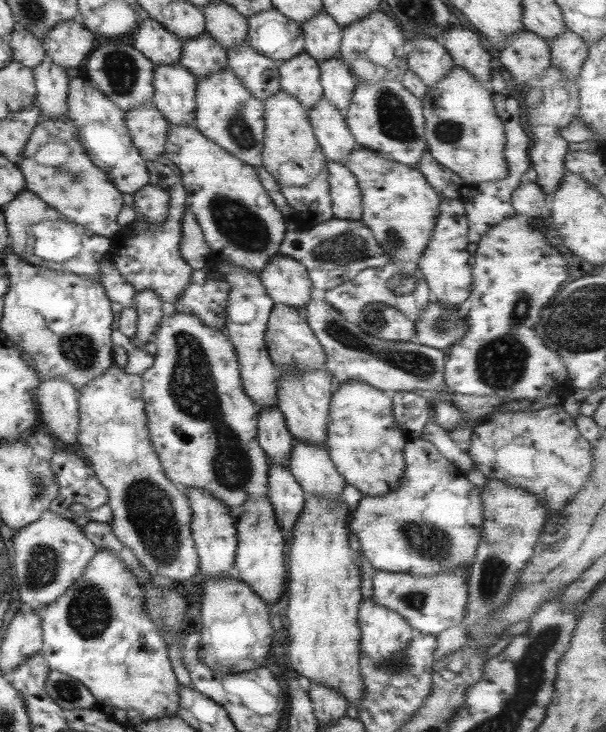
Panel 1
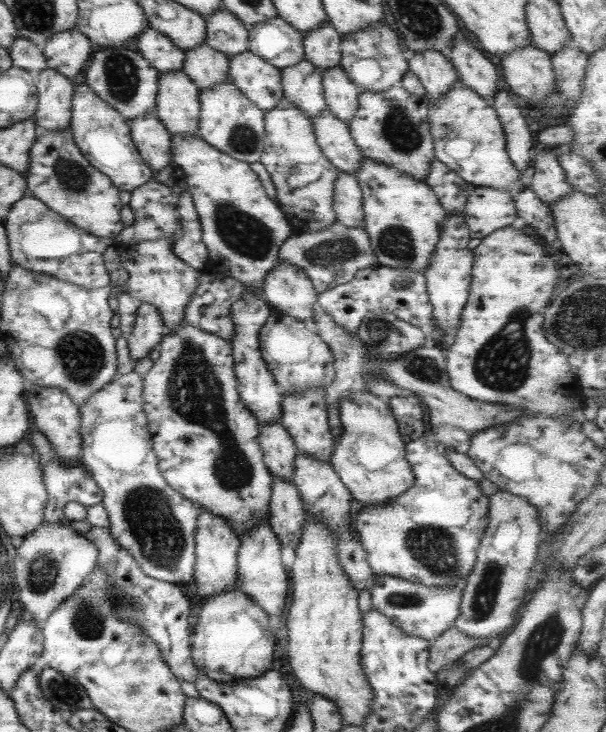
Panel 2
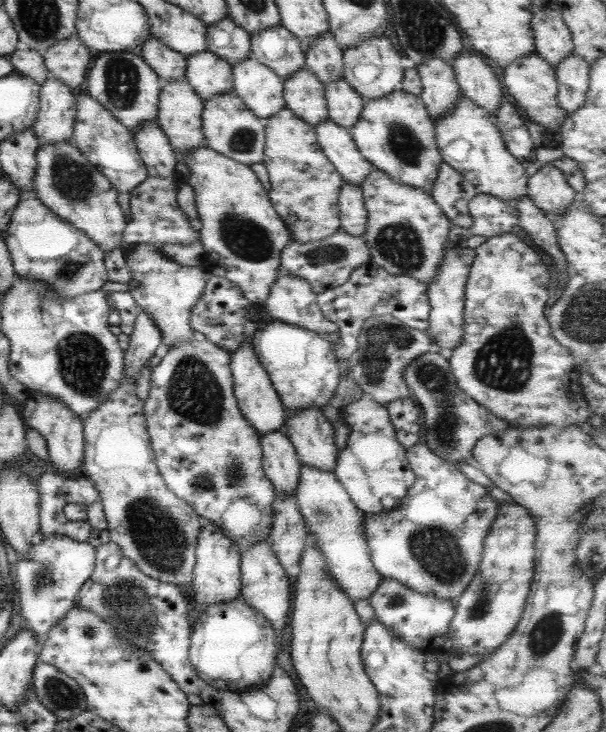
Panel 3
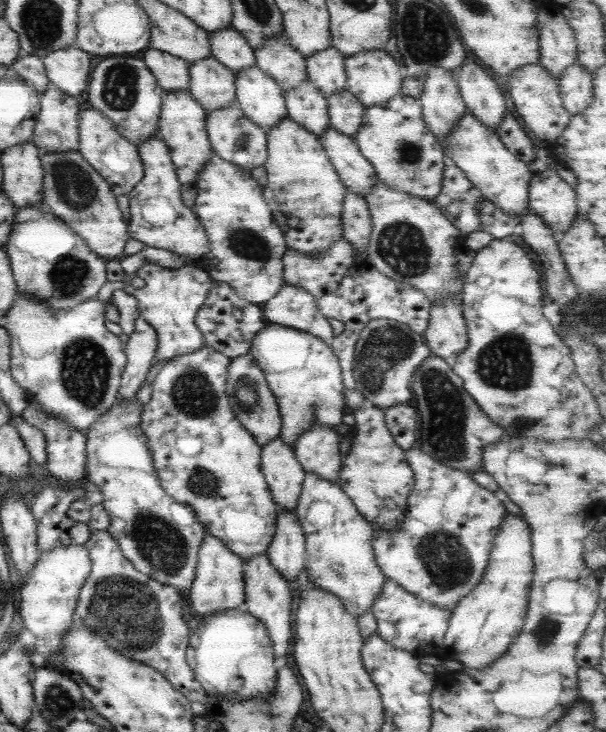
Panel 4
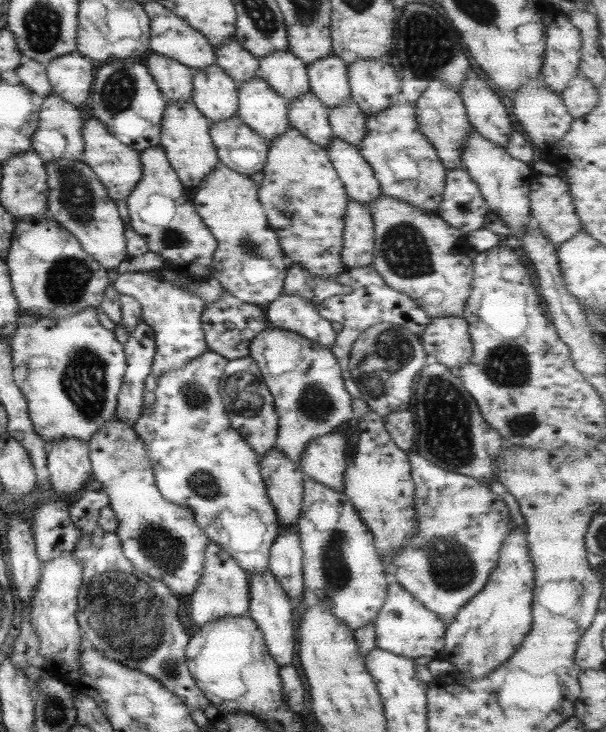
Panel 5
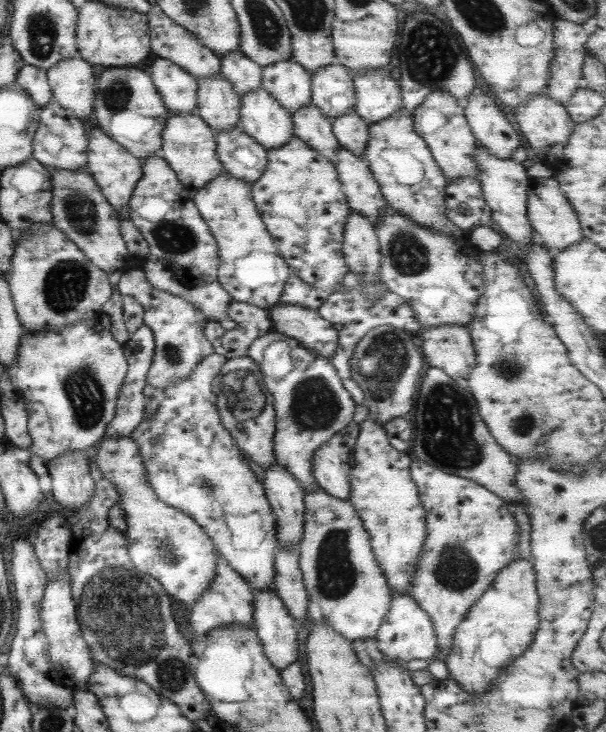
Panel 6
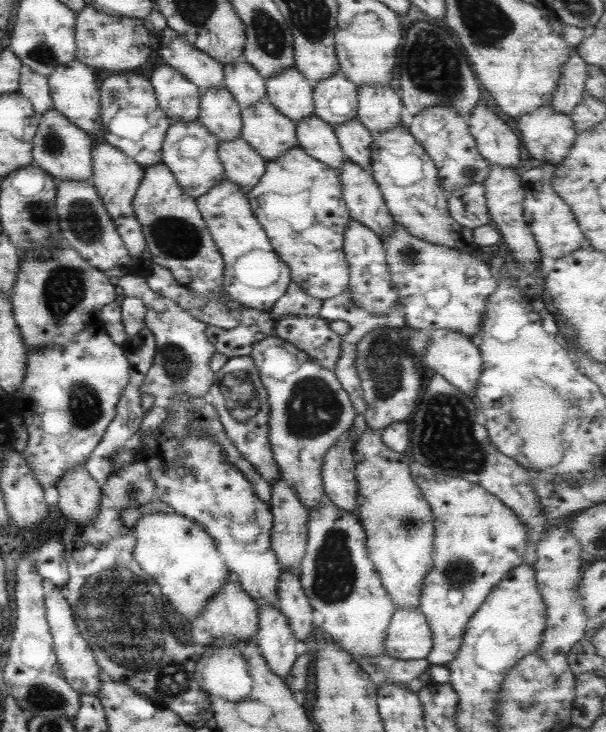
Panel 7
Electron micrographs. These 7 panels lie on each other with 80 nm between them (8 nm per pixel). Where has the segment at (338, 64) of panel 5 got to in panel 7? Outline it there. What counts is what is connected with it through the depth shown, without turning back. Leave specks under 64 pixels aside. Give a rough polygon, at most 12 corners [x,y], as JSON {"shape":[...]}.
{"shape":[[338,71],[315,82],[313,112],[329,127],[356,118],[357,87]]}

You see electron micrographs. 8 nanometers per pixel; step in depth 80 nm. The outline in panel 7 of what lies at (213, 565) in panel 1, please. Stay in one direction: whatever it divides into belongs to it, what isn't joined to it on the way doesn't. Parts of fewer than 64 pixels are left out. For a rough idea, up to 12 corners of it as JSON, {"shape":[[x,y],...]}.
{"shape":[[228,582],[192,620],[193,644],[253,639],[257,606]]}

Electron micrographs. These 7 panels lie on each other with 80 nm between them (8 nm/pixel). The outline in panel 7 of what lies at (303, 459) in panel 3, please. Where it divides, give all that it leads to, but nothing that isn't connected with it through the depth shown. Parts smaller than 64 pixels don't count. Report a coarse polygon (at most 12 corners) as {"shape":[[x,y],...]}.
{"shape":[[351,427],[323,455],[321,486],[337,509],[356,513]]}

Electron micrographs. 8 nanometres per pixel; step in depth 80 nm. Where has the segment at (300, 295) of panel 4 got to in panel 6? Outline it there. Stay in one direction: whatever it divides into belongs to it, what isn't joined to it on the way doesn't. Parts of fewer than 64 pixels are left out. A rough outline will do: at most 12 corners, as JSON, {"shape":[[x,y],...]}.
{"shape":[[277,302],[272,330],[330,358],[338,331],[315,310]]}

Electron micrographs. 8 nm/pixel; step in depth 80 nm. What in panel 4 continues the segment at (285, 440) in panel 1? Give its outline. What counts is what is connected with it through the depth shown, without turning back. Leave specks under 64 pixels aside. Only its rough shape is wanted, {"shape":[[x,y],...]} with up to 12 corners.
{"shape":[[278,436],[259,467],[277,509],[293,511],[304,470]]}

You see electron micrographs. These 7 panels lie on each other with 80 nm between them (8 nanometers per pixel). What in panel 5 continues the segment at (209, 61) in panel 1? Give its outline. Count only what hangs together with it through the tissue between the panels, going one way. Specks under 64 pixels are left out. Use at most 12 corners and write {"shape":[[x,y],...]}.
{"shape":[[217,64],[193,70],[190,100],[210,124],[236,114]]}

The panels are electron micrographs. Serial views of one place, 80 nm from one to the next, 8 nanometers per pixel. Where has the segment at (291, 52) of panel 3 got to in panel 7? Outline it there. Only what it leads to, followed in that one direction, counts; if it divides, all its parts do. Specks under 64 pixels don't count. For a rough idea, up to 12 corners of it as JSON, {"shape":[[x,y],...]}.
{"shape":[[294,67],[264,79],[287,119],[312,115],[312,85]]}

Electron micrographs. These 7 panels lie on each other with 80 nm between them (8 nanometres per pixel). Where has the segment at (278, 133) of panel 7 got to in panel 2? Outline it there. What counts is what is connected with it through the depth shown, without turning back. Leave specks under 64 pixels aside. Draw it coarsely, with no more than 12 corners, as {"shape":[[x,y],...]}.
{"shape":[[251,52],[228,76],[263,113],[282,97],[280,70]]}

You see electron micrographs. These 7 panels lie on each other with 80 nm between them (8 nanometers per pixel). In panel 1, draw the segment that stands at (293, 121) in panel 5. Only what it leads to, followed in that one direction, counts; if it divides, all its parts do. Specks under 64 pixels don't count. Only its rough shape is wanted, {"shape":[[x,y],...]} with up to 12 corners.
{"shape":[[305,51],[278,65],[280,89],[312,108],[319,67]]}

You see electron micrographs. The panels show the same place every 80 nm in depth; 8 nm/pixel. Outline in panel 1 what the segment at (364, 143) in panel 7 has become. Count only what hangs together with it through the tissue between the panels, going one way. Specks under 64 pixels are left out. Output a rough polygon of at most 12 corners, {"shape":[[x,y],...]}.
{"shape":[[339,56],[317,63],[322,97],[345,112],[358,83]]}

